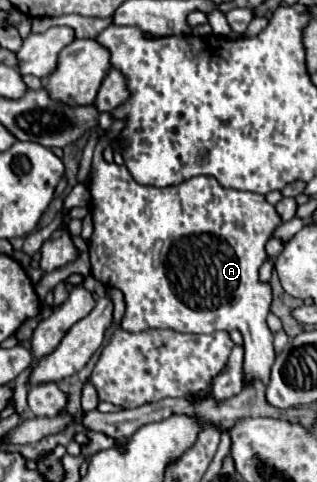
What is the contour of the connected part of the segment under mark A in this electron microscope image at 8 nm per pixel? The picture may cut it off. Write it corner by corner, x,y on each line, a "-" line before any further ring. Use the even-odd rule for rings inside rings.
125,118
115,120
109,128
108,133
99,138
91,165
91,176
89,176
89,192
91,192
91,216
93,216
93,236
89,240
89,256
91,256
91,276
95,276
95,280
99,280
103,286
111,286
111,288
119,288
123,292
125,298
125,316
121,320
121,328
127,332
143,332
143,330
175,330
175,332
193,332
193,334
211,334
217,332
217,328
237,328
243,338
245,338
245,372
249,380
259,380
263,384
269,382
269,370
273,366
275,360
275,352
273,352
273,332
267,328
265,318
271,310
271,286
267,282
261,282
259,278
259,268
261,264
267,260
267,252
265,252
265,244
267,240
273,236
275,228
283,224
281,216
277,214
275,206
269,204
265,200
265,196
255,194
255,192
243,192
243,190
233,190
233,188
223,188
215,178
211,176
195,176
189,178
177,186
169,186
169,188
155,188
155,186
141,186
133,180
133,176
129,174
127,166
119,166
115,162
105,162
103,151
110,146
116,139
121,130
125,127
-
157,238
163,240
163,250
161,250
161,268
153,268
153,244
157,242

